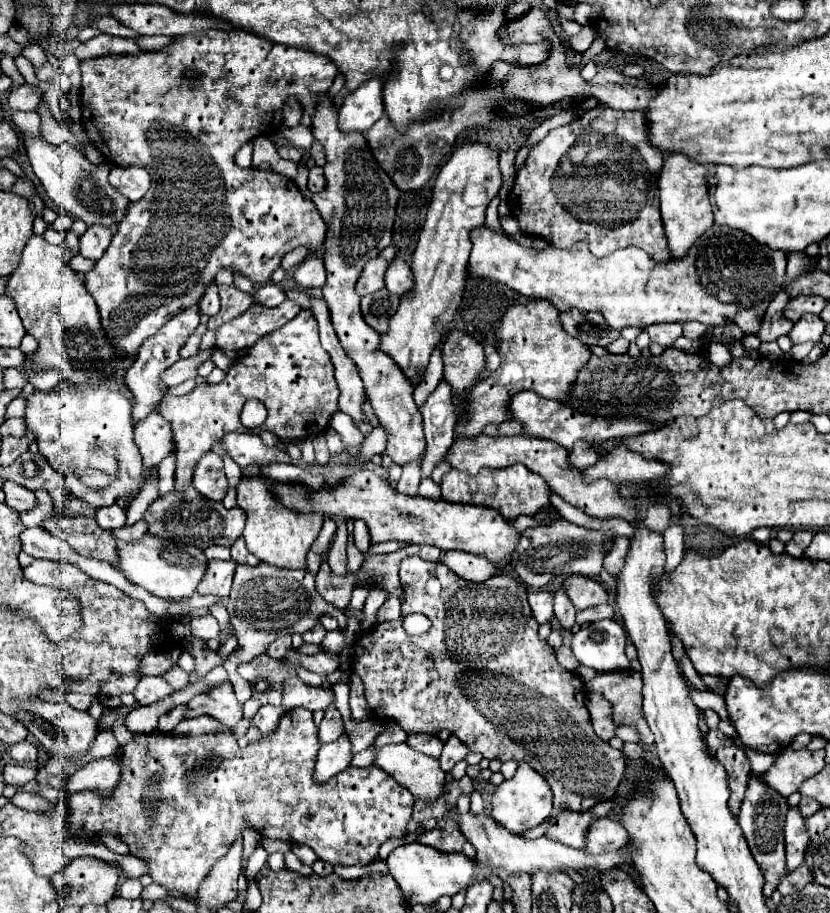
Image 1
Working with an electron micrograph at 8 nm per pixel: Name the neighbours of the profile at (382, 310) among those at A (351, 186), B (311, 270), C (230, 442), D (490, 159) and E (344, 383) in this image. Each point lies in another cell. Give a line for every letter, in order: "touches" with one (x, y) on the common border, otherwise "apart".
A: touches (365, 320)
B: apart
C: apart
D: touches (390, 316)
E: apart

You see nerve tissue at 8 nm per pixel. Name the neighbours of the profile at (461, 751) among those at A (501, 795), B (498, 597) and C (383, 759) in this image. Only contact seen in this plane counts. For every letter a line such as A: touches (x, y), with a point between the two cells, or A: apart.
A: apart
B: touches (461, 740)
C: touches (440, 766)

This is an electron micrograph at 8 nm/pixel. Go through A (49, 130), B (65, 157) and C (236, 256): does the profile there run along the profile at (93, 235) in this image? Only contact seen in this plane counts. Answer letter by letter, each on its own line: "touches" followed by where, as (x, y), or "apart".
A: apart
B: touches (102, 225)
C: touches (106, 248)

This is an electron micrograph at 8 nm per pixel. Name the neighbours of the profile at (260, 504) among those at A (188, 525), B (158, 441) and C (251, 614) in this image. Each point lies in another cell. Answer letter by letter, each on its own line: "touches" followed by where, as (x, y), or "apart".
A: touches (245, 519)
B: apart
C: touches (281, 567)

